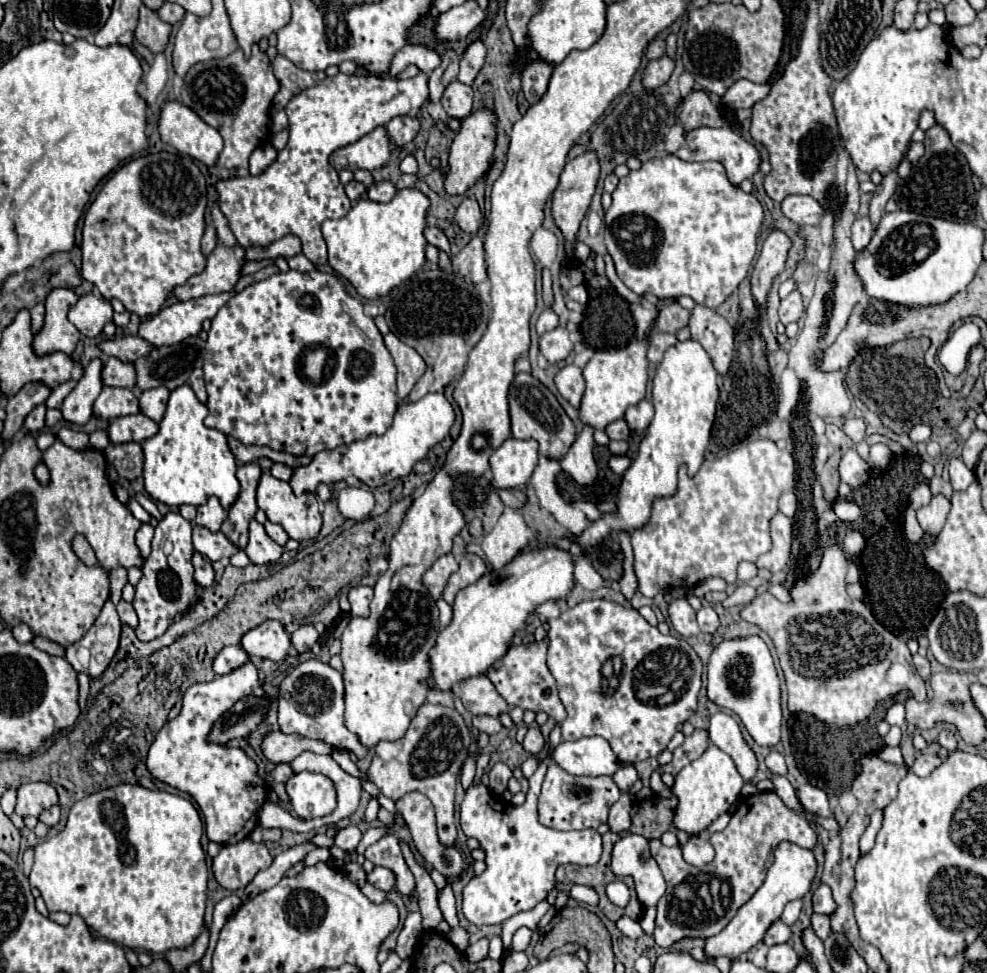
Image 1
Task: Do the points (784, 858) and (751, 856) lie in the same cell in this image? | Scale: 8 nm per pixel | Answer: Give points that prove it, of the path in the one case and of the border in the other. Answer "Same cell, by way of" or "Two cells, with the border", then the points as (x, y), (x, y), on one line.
Two cells, with the border (739, 910), (765, 882), (773, 851), (779, 843), (788, 841), (789, 843), (800, 844), (805, 849), (812, 850)

